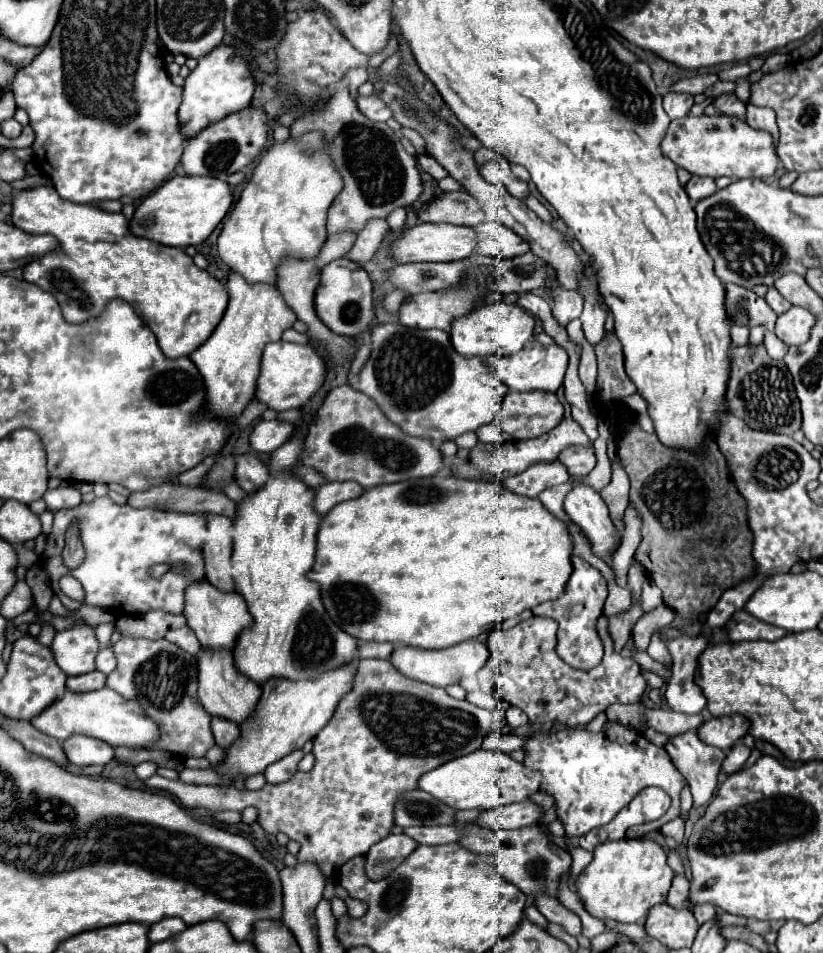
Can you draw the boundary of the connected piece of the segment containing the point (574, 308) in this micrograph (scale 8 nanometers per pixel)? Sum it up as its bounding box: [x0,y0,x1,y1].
[552,290,584,324]

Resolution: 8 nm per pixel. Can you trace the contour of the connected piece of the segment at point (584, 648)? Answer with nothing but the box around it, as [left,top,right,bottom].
[532,556,608,670]

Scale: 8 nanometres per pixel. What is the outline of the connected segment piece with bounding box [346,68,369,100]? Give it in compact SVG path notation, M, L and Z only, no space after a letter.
M365 68L352 69L346 75L346 79L349 82L350 93L355 100L359 96L358 88L367 81L368 77L368 71Z

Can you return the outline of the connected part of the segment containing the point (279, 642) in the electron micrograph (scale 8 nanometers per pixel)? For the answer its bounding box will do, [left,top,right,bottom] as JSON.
[232,438,358,684]

